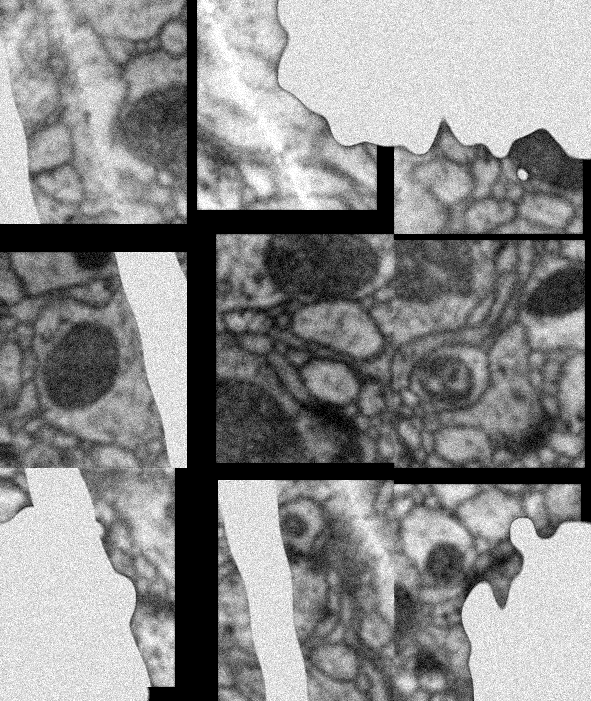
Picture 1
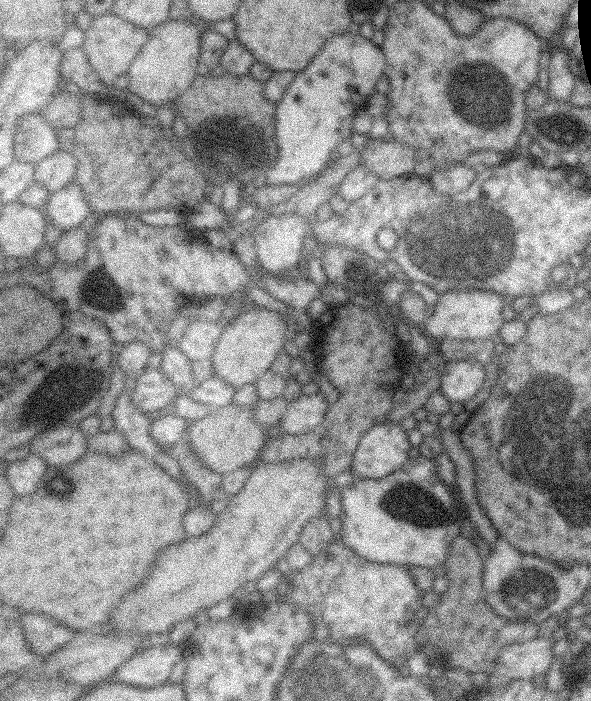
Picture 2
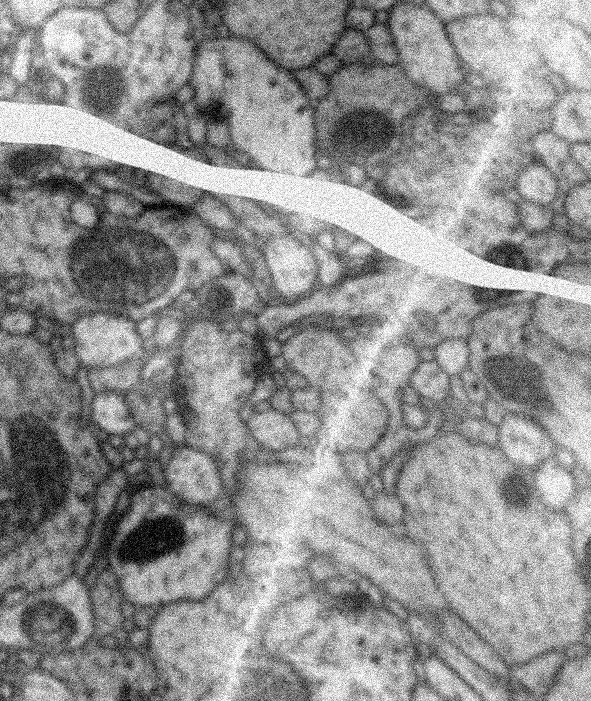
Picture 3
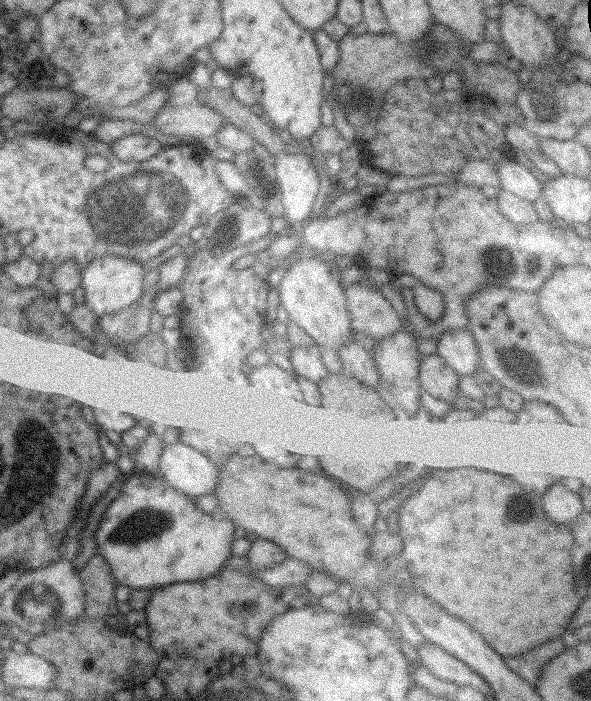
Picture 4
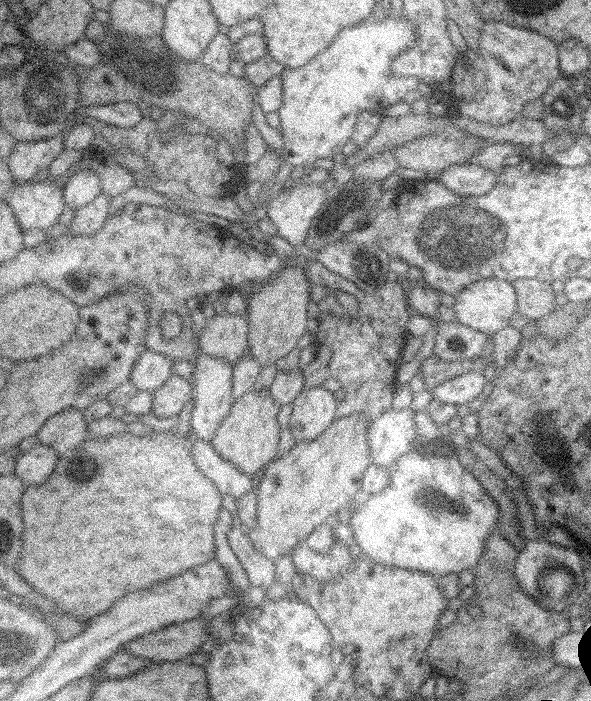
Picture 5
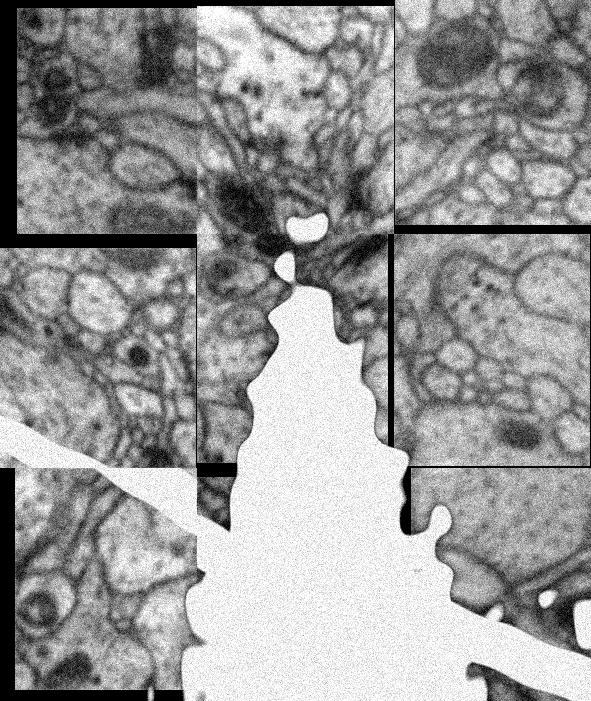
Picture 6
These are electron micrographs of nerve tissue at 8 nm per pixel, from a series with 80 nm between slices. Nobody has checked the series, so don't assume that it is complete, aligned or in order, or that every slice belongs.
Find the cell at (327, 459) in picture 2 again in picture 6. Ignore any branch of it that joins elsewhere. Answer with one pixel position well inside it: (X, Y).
(221, 361)

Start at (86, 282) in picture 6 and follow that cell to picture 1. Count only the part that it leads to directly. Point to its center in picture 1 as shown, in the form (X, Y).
(336, 326)

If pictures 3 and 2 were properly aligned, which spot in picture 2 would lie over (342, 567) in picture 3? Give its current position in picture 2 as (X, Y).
(255, 577)

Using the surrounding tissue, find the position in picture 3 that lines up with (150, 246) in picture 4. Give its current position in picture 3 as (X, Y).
(136, 304)

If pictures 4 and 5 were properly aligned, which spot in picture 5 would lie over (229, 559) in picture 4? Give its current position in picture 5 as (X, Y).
(348, 544)

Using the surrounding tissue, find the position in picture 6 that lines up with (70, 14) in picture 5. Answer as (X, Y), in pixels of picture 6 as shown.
(520, 16)

